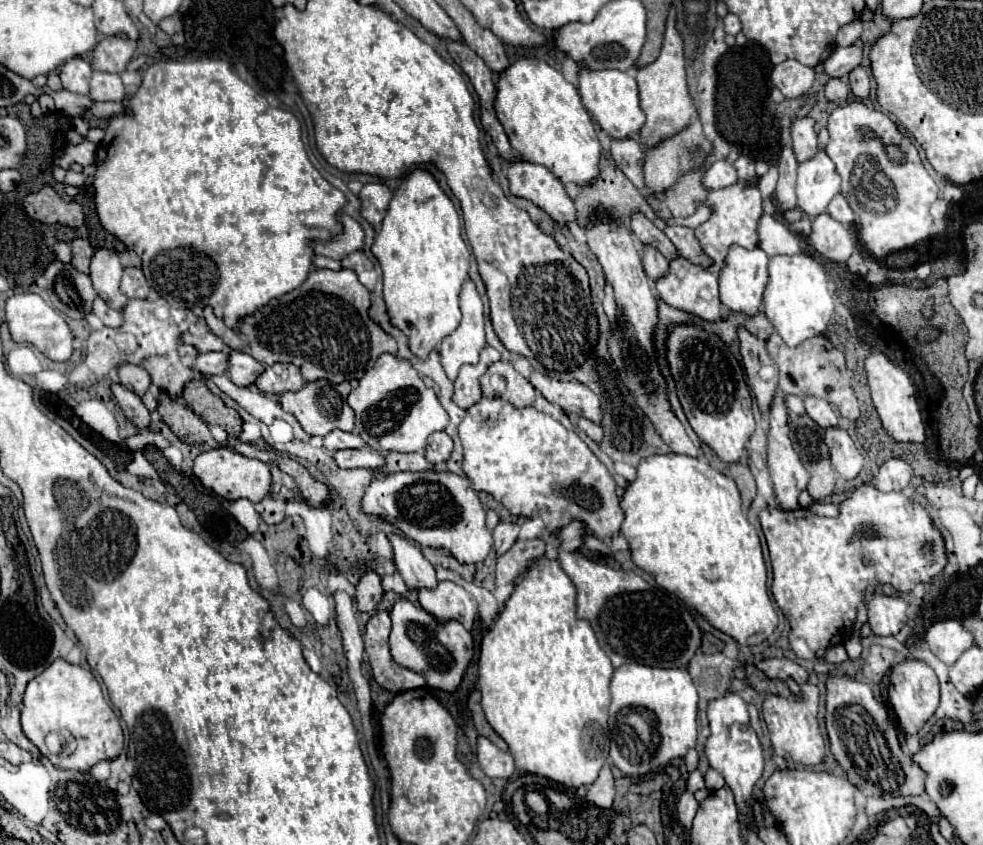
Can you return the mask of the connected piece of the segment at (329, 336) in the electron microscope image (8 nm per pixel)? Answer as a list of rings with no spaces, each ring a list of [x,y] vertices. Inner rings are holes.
[[[313,269],[301,287],[267,303],[253,317],[247,317],[239,333],[215,317],[211,307],[205,307],[203,317],[227,347],[249,353],[259,363],[295,363],[301,367],[305,381],[327,379],[341,383],[361,379],[381,353],[397,353],[395,339],[369,317],[369,307],[369,291],[359,283],[355,271]]]

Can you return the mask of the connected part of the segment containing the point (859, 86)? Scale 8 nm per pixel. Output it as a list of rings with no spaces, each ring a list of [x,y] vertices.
[[[857,65],[853,71],[849,71],[849,85],[851,85],[851,91],[855,93],[855,97],[859,97],[859,99],[869,97],[869,75],[861,65]]]

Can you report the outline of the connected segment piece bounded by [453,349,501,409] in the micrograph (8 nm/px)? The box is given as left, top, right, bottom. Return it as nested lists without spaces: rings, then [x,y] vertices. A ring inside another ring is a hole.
[[[495,349],[493,351],[483,351],[481,361],[477,365],[463,365],[461,367],[461,371],[457,375],[457,381],[455,381],[455,395],[453,395],[453,399],[459,407],[469,409],[471,405],[475,405],[483,397],[479,379],[495,359],[501,359],[499,351],[495,351]]]

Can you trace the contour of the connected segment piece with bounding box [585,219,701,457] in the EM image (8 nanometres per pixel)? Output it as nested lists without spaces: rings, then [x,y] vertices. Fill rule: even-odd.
[[[607,219],[607,221],[595,223],[593,227],[589,227],[585,235],[587,235],[587,243],[591,251],[597,255],[599,263],[603,265],[607,283],[613,287],[613,295],[617,301],[617,323],[611,325],[609,329],[607,347],[609,347],[611,359],[615,361],[619,369],[621,383],[627,387],[627,391],[631,393],[631,397],[635,399],[643,415],[651,419],[655,431],[669,445],[673,453],[685,453],[691,457],[699,457],[701,455],[699,447],[693,445],[683,423],[671,411],[671,403],[667,399],[667,381],[659,371],[659,363],[655,357],[655,345],[653,345],[655,325],[659,323],[659,315],[657,315],[659,297],[653,293],[651,281],[645,275],[641,257],[635,249],[633,233],[629,233],[629,229],[623,223]]]

